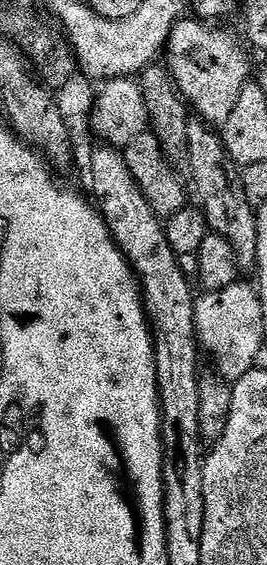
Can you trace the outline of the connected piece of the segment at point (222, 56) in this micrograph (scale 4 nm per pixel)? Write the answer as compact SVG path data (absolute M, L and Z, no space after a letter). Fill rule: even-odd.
M201 18L190 19L179 20L172 30L164 49L164 64L170 69L171 76L178 84L178 91L188 101L189 107L205 123L221 126L228 122L232 106L236 106L236 98L240 98L240 90L244 90L251 79L251 53L247 45L241 39L238 41L228 29L217 28L217 23Z

